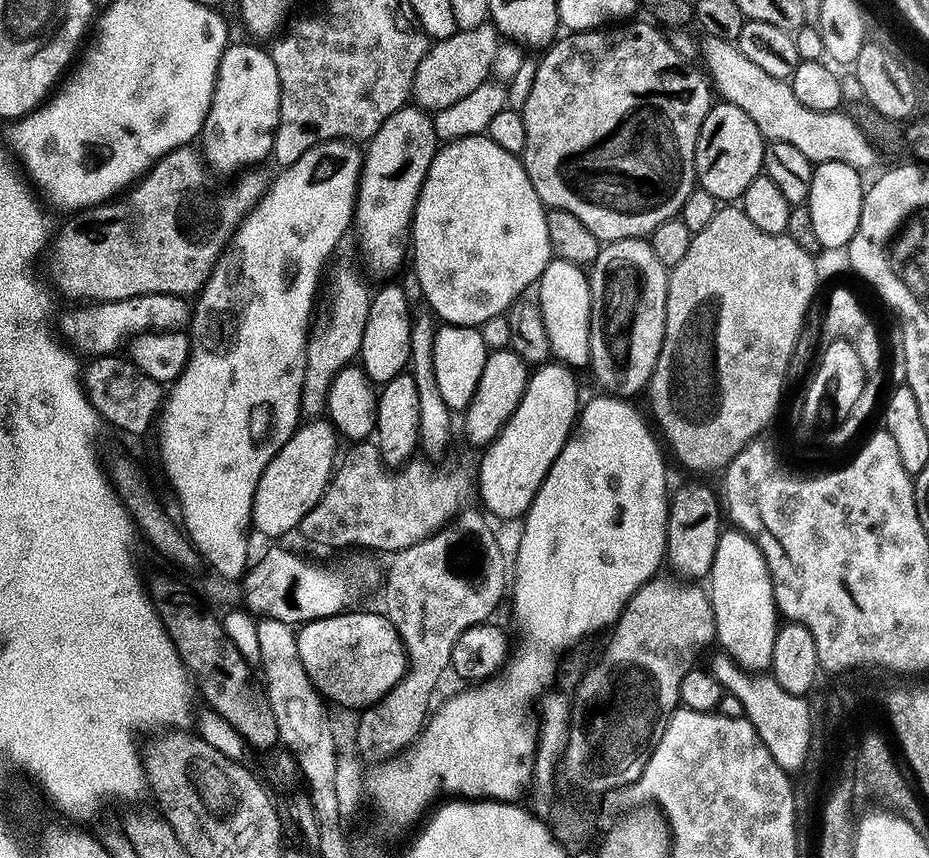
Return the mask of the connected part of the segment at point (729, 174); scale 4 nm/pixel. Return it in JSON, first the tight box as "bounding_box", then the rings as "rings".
{"bounding_box":[696,103,764,202],"rings":[[[713,103],[702,122],[696,143],[696,182],[699,191],[713,196],[716,202],[736,202],[743,197],[746,186],[764,170],[764,136],[754,126],[754,118],[737,104]]]}

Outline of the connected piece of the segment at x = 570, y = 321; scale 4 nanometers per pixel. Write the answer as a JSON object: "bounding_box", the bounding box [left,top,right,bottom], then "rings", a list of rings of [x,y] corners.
{"bounding_box":[538,258,592,370],"rings":[[[559,258],[549,260],[538,281],[538,295],[546,334],[550,338],[552,356],[573,370],[590,361],[590,322],[592,321],[592,295],[588,285],[588,272],[579,264]]]}

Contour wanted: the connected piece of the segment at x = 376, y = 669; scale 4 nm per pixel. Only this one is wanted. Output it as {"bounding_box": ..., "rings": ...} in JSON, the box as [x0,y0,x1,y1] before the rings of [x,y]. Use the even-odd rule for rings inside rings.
{"bounding_box":[296,610,408,710],"rings":[[[349,610],[338,616],[311,620],[309,624],[299,625],[296,632],[302,666],[305,667],[316,688],[329,701],[337,700],[348,708],[356,708],[355,710],[371,706],[385,696],[402,679],[408,666],[408,657],[404,655],[404,644],[400,641],[394,626],[390,626],[390,622],[379,611],[360,611]]]}

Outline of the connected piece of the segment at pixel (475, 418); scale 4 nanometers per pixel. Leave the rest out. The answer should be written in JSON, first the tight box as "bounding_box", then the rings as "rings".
{"bounding_box":[462,347,529,446],"rings":[[[511,347],[489,351],[486,366],[482,366],[482,378],[474,390],[474,398],[462,412],[464,436],[470,443],[479,446],[492,443],[492,439],[504,429],[505,422],[514,414],[528,385],[529,375],[529,365]]]}

